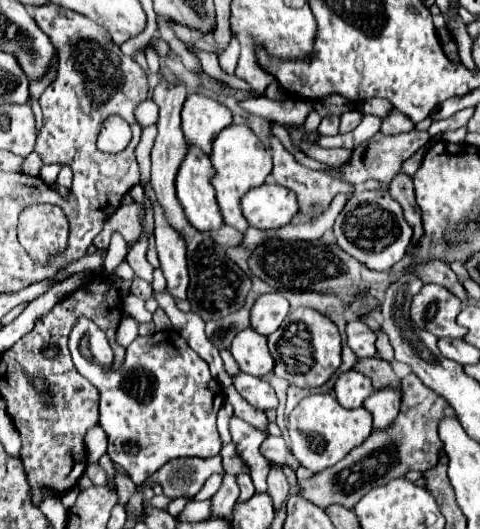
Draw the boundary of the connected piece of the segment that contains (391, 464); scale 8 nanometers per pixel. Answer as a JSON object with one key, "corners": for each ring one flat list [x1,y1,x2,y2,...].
{"corners":[[409,374,403,378,403,410,391,428,387,428,387,432,373,432,361,446,353,448,343,460,339,460,339,464,317,472,307,480,299,480,299,494,319,508,327,508,331,504,353,508,373,488,401,478,409,470,423,472,431,468,443,448,437,436,437,422,443,416,455,416,449,402,429,390,415,374]]}

